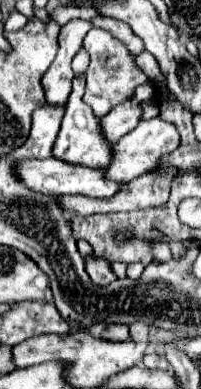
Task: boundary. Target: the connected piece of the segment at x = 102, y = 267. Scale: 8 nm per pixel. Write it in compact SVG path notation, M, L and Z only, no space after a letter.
M93 258L85 264L87 274L91 276L91 280L95 282L95 286L107 286L115 280L115 274L109 268L109 262L103 258Z

